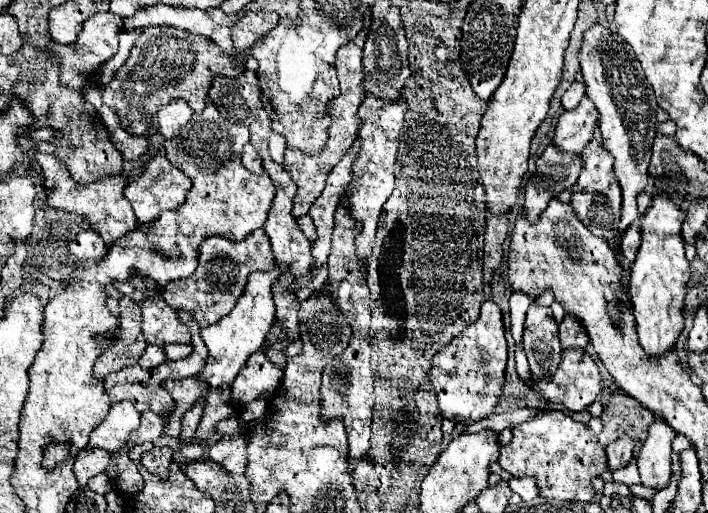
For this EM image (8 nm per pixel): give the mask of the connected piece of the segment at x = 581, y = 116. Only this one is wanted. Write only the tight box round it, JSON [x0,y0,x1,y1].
[552,99,598,153]

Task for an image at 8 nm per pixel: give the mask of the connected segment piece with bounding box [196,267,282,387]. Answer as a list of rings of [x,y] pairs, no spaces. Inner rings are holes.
[[[280,267],[268,273],[252,273],[244,287],[244,295],[240,295],[240,299],[236,301],[236,307],[216,325],[210,325],[200,331],[200,337],[202,341],[206,341],[206,347],[208,347],[208,357],[206,357],[204,369],[196,375],[198,381],[208,383],[210,387],[222,387],[224,383],[234,383],[238,373],[246,367],[248,357],[260,351],[264,343],[264,335],[274,321],[276,307],[272,303],[270,289],[274,279],[278,279],[280,273],[282,273]]]

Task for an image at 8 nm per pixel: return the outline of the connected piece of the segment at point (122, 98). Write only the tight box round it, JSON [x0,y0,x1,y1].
[102,27,242,123]

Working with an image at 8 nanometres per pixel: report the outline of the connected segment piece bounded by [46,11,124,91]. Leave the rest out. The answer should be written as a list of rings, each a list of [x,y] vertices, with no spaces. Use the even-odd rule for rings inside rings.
[[[112,12],[97,13],[84,21],[84,29],[78,33],[78,41],[72,45],[60,45],[54,39],[46,45],[46,53],[58,63],[58,79],[62,85],[74,91],[84,91],[90,83],[88,79],[98,71],[98,67],[108,61],[118,51],[118,35],[122,31],[122,19]],[[102,17],[108,19],[102,19]]]

